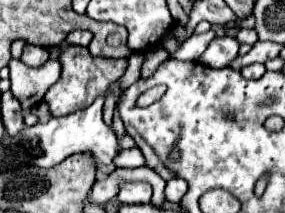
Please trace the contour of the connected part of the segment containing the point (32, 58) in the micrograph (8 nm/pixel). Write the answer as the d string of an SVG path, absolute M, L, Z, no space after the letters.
M26 45L20 59L22 59L26 65L42 65L44 61L48 61L48 57L50 57L50 55L48 55L46 49L42 49L42 47L38 47L38 45Z

